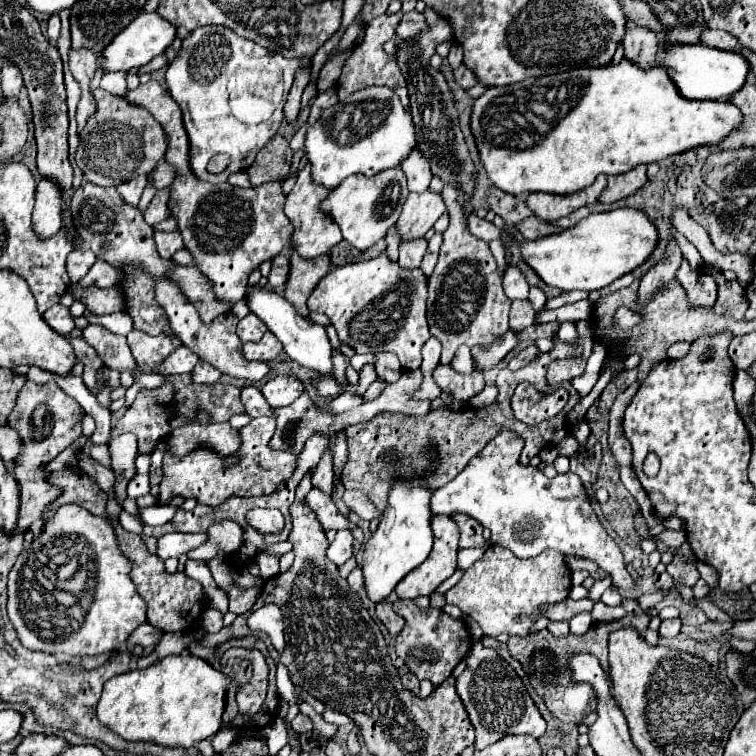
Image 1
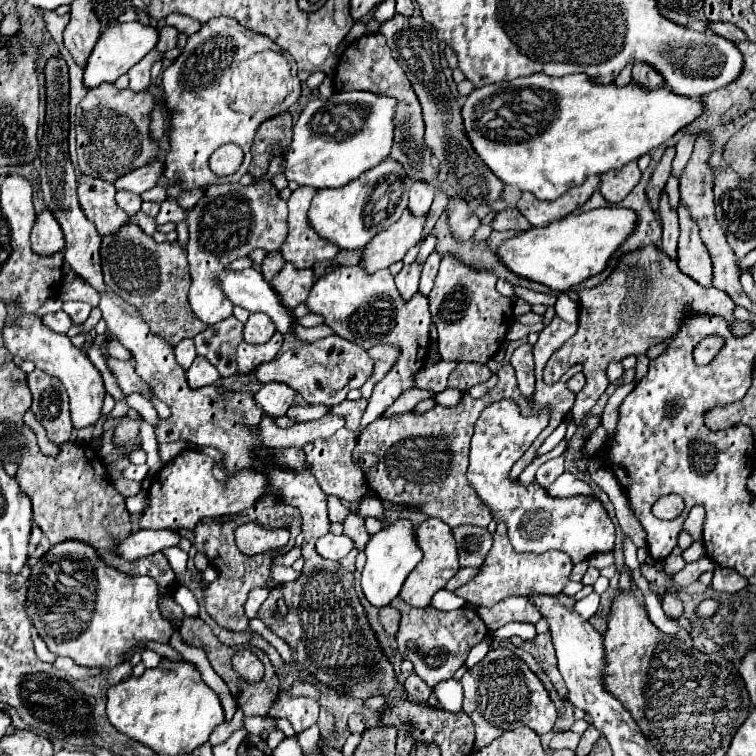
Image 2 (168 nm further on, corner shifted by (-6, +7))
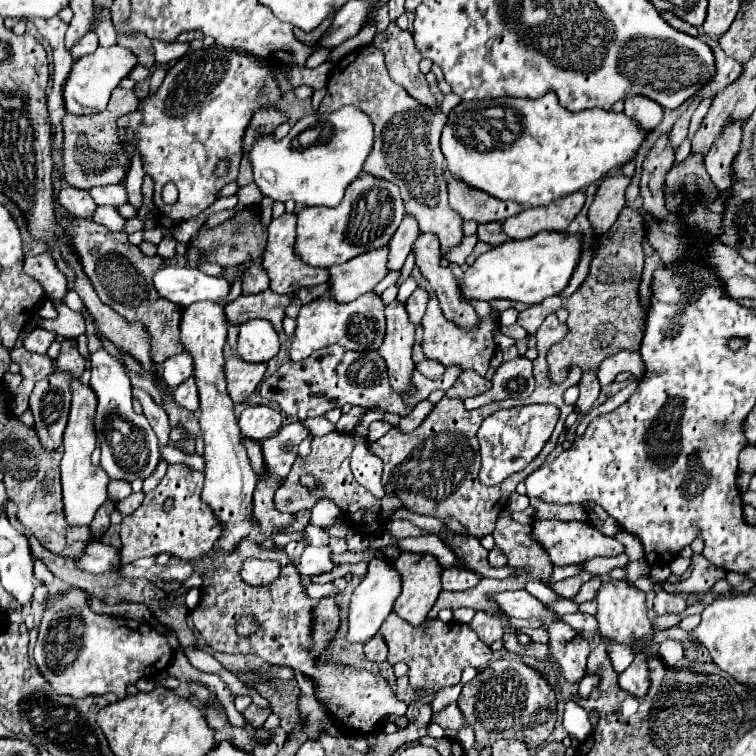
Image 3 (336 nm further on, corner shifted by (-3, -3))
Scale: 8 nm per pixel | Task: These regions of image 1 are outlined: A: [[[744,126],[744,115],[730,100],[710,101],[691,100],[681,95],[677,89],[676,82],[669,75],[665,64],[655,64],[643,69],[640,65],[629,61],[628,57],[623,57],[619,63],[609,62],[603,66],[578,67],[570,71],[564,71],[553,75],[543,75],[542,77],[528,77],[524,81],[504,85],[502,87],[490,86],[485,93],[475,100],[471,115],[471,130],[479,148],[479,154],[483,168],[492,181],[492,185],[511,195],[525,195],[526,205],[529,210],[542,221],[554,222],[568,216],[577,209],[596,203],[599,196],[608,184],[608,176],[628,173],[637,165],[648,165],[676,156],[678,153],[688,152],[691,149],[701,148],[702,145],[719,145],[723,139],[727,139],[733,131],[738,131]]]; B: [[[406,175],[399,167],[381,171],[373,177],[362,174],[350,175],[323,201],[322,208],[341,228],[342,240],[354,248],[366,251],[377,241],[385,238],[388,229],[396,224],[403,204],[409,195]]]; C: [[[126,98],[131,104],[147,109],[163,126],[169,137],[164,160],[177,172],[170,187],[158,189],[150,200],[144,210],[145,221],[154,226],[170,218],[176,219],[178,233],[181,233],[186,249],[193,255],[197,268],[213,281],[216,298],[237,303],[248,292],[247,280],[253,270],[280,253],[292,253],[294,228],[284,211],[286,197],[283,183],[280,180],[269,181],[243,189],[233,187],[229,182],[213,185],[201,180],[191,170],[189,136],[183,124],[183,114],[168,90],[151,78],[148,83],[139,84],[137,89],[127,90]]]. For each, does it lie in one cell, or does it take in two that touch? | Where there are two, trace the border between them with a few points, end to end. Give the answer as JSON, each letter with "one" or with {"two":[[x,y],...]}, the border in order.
{"A":{"two":[[607,176],[601,173],[584,188],[568,194],[529,191],[525,195]]},"B":"one","C":{"two":[[170,187],[170,202],[172,217]]}}

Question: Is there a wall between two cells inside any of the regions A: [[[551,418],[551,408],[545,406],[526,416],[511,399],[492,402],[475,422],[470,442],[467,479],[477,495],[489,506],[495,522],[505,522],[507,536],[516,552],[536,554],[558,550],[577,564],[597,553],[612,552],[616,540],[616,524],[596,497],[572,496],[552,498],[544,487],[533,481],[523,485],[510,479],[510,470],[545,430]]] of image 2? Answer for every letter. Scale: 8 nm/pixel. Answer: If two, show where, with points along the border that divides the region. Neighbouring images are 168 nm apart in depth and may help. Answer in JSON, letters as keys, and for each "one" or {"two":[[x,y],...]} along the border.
{"A":"one"}

